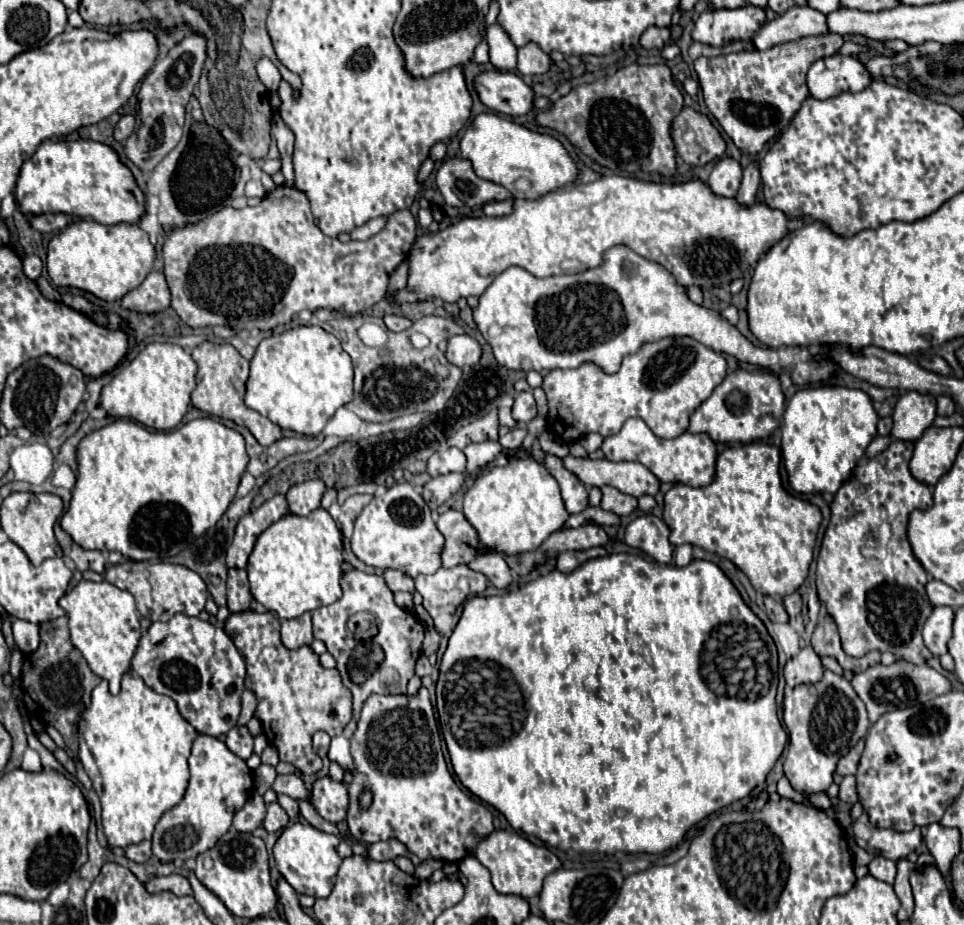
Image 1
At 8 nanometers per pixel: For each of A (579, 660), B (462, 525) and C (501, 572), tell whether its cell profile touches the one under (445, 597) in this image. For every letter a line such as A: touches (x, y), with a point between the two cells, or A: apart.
A: touches (471, 596)
B: touches (455, 565)
C: touches (480, 572)

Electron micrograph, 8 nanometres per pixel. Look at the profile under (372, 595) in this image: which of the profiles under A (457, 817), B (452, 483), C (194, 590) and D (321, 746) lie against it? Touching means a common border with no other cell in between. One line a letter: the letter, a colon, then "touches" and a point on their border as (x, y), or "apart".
A: touches (357, 724)
B: apart
C: apart
D: touches (329, 746)

